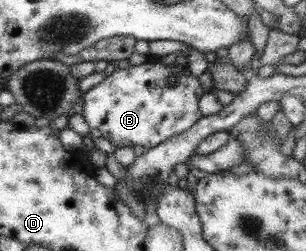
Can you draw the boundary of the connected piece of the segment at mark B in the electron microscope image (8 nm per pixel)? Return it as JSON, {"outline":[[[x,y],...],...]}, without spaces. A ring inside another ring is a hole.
{"outline":[[[159,60],[145,61],[139,65],[116,69],[104,77],[100,83],[90,87],[81,95],[81,115],[88,128],[97,129],[101,137],[110,141],[114,147],[140,145],[144,150],[157,146],[162,141],[178,135],[191,128],[203,115],[200,113],[198,102],[204,90],[198,82],[198,77],[192,76],[185,70],[186,66],[164,66]],[[168,76],[174,76],[173,85],[168,85]]]}

